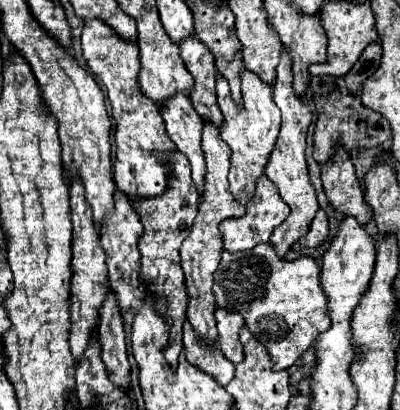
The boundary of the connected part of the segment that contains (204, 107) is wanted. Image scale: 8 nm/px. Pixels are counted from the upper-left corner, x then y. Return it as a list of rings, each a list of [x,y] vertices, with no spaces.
[[[192,35],[180,43],[180,55],[182,55],[186,69],[194,77],[194,87],[188,95],[188,99],[192,101],[192,107],[204,119],[220,127],[222,113],[216,105],[216,89],[214,89],[216,87],[216,67],[214,67],[214,57],[210,49]]]

